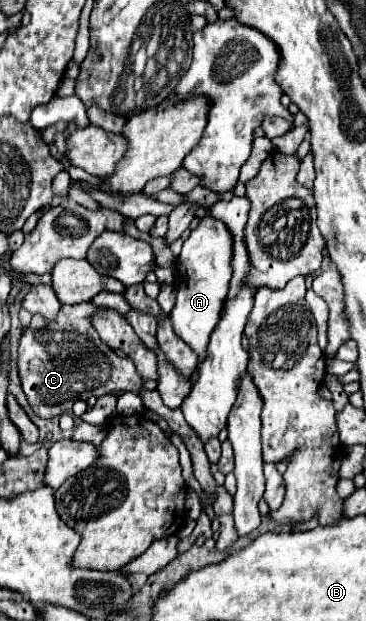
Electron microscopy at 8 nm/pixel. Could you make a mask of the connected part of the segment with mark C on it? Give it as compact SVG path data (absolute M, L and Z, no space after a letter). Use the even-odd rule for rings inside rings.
M89 302L77 304L77 306L63 306L53 322L41 318L41 316L33 316L31 324L25 328L21 342L19 342L17 366L19 366L19 378L23 384L23 392L27 394L27 400L31 404L33 412L39 418L55 418L55 416L69 412L77 400L87 400L91 396L99 398L99 396L105 396L111 392L135 392L135 394L139 394L145 408L149 408L151 412L155 412L163 420L167 420L171 430L175 430L183 438L187 450L191 452L193 474L199 480L201 488L217 494L213 510L215 510L215 518L221 522L221 530L219 530L219 538L217 538L215 548L219 552L231 548L233 542L239 538L235 524L233 524L233 514L231 514L233 496L227 494L227 490L223 486L215 484L215 480L209 472L209 460L207 460L205 448L201 444L201 438L197 438L197 432L185 422L181 410L167 408L161 402L161 396L157 390L143 388L143 378L137 374L137 368L133 366L131 358L117 356L105 342L101 342L99 334L95 332L95 328L91 326L91 320L89 320L91 314L97 310L99 308L95 308Z

